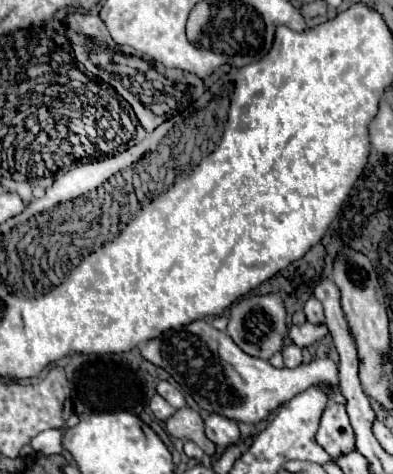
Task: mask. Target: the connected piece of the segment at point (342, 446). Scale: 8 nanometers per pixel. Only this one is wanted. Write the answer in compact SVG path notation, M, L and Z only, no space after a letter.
M329 403L323 411L321 425L317 431L317 443L331 455L339 455L339 451L351 451L355 443L351 443L351 423L347 419L347 411L341 403Z

